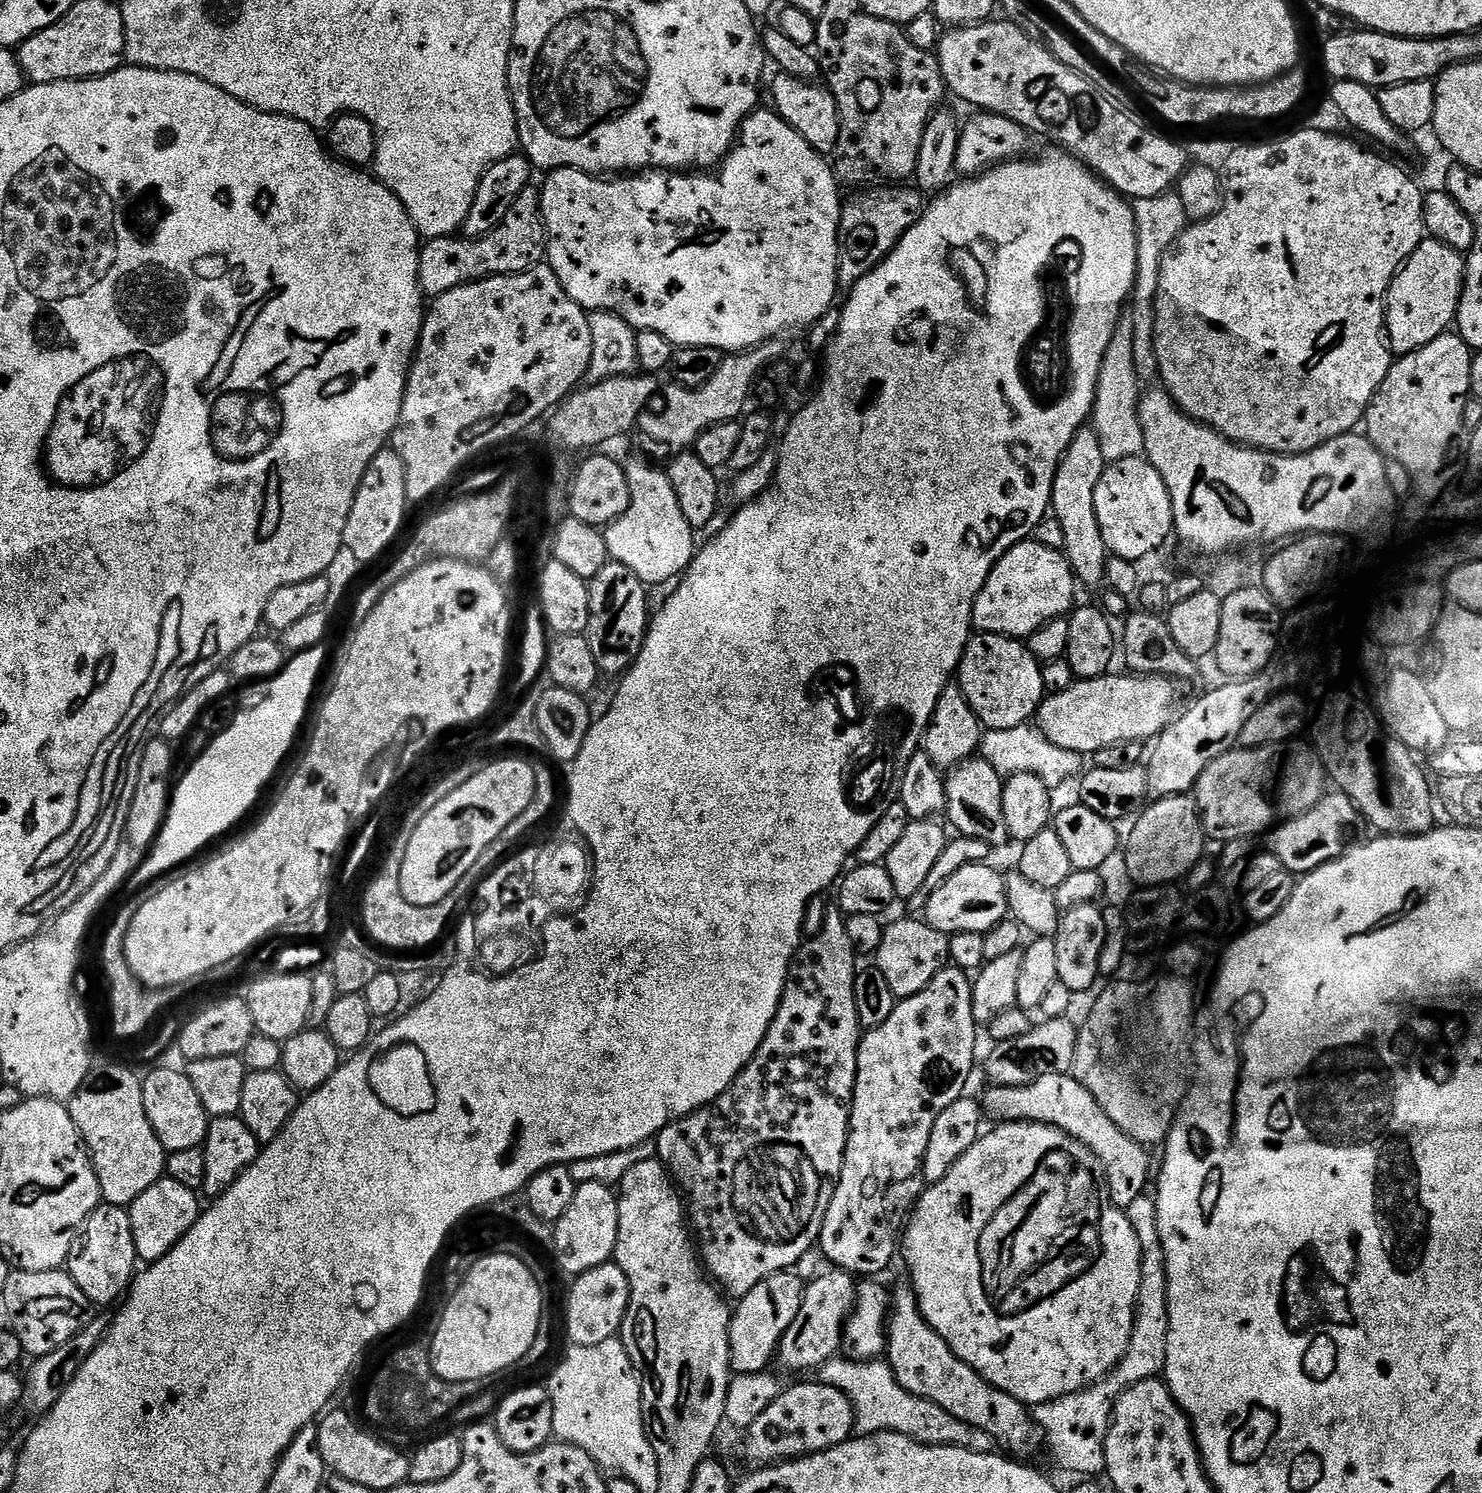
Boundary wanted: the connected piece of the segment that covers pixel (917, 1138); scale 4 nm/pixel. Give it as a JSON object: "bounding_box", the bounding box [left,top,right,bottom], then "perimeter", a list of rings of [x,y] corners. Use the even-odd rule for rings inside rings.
{"bounding_box":[818,966,978,1278],"perimeter":[[[945,966],[940,969],[938,974],[934,974],[934,978],[927,986],[923,988],[918,994],[913,996],[905,996],[897,1003],[895,1010],[890,1014],[890,1018],[886,1018],[886,1022],[882,1022],[882,1026],[877,1028],[867,1029],[860,1037],[860,1049],[858,1050],[858,1066],[856,1067],[856,1081],[854,1082],[854,1090],[852,1091],[852,1106],[848,1110],[848,1141],[846,1142],[846,1150],[844,1151],[844,1161],[842,1162],[842,1174],[836,1180],[836,1189],[830,1198],[830,1206],[826,1210],[826,1218],[822,1222],[822,1230],[820,1231],[820,1238],[818,1241],[819,1251],[824,1251],[824,1256],[829,1260],[833,1269],[841,1272],[850,1272],[856,1278],[876,1278],[879,1277],[879,1272],[884,1272],[892,1264],[892,1259],[897,1259],[898,1256],[898,1241],[902,1236],[902,1229],[905,1227],[906,1221],[909,1219],[910,1213],[917,1200],[920,1199],[926,1185],[921,1177],[922,1162],[926,1154],[926,1142],[930,1140],[930,1130],[934,1128],[934,1121],[938,1118],[938,1114],[942,1114],[942,1110],[946,1110],[946,1106],[950,1106],[950,1102],[959,1100],[961,1096],[965,1095],[966,1088],[964,1083],[968,1080],[968,1075],[972,1072],[972,1063],[976,1060],[976,1028],[978,1028],[978,1021],[972,1017],[972,980],[969,973],[963,968],[955,966]]]}

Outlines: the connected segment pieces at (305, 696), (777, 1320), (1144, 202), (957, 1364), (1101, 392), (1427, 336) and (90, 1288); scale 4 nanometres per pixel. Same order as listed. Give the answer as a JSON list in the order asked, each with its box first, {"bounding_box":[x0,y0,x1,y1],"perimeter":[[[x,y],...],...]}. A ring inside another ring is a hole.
[{"bounding_box":[131,647,324,887],"perimeter":[[[318,647],[295,653],[284,669],[271,677],[268,693],[257,704],[242,709],[229,722],[228,729],[193,762],[192,769],[181,780],[179,777],[170,797],[164,826],[151,845],[144,865],[135,869],[131,887],[151,885],[157,876],[171,873],[171,868],[187,865],[187,860],[199,848],[230,831],[255,806],[260,791],[279,770],[308,716],[308,703],[324,668],[324,651],[323,647]]]},{"bounding_box":[730,1270,806,1373],"perimeter":[[[792,1270],[774,1274],[770,1278],[758,1282],[758,1286],[754,1286],[754,1290],[750,1290],[750,1294],[739,1297],[737,1304],[740,1305],[735,1305],[730,1322],[730,1358],[733,1373],[763,1372],[769,1367],[768,1363],[771,1360],[773,1363],[780,1347],[780,1340],[786,1334],[786,1330],[790,1330],[790,1322],[794,1322],[794,1318],[798,1318],[798,1306],[804,1300],[806,1284],[803,1279],[800,1281],[795,1276],[796,1274]]]},{"bounding_box":[1128,190,1188,324],"perimeter":[[[1169,190],[1162,192],[1150,198],[1136,199],[1131,203],[1132,217],[1135,220],[1135,236],[1136,236],[1136,280],[1133,284],[1133,290],[1130,294],[1130,307],[1128,316],[1130,320],[1134,320],[1140,324],[1144,320],[1151,319],[1152,316],[1152,301],[1155,299],[1157,278],[1160,274],[1160,259],[1166,249],[1171,247],[1175,237],[1183,232],[1188,222],[1188,217],[1185,214],[1185,208],[1182,206],[1179,193]]]},{"bounding_box":[886,1286,1033,1457],"perimeter":[[[908,1286],[893,1291],[890,1296],[886,1359],[897,1382],[910,1394],[926,1398],[926,1402],[934,1402],[934,1406],[942,1406],[946,1414],[954,1414],[954,1418],[966,1422],[977,1433],[985,1432],[1005,1448],[1001,1448],[1005,1453],[1023,1457],[1020,1455],[1027,1450],[1033,1432],[1029,1409],[1010,1394],[986,1383],[969,1364],[952,1353],[952,1348],[920,1317],[916,1295]]]},{"bounding_box":[1090,330,1144,461],"perimeter":[[[1128,330],[1115,336],[1113,341],[1105,346],[1104,357],[1098,365],[1098,371],[1094,376],[1096,396],[1092,399],[1092,415],[1090,427],[1100,444],[1101,454],[1105,461],[1121,460],[1127,456],[1139,456],[1144,450],[1144,435],[1140,426],[1138,413],[1138,391],[1136,392],[1136,368],[1132,358],[1132,336]]]},{"bounding_box":[1384,238,1466,354],"perimeter":[[[1435,238],[1421,239],[1416,249],[1396,270],[1388,285],[1384,306],[1386,340],[1396,354],[1412,352],[1453,323],[1460,289],[1464,286],[1466,260],[1457,249]]]},{"bounding_box":[66,1203,138,1305],"perimeter":[[[101,1203],[80,1229],[80,1234],[68,1255],[66,1271],[78,1282],[82,1294],[92,1300],[93,1305],[112,1304],[127,1293],[137,1275],[138,1257],[134,1250],[134,1230],[130,1230],[130,1214],[127,1207],[119,1204]]]}]

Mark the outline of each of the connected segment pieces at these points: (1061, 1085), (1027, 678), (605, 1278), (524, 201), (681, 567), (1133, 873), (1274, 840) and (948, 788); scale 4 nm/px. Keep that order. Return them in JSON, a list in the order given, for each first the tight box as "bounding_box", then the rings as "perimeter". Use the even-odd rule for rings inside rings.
[{"bounding_box":[982,1072,1150,1210],"perimeter":[[[1063,1072],[1046,1074],[1020,1088],[992,1086],[989,1089],[984,1100],[982,1099],[982,1108],[987,1115],[989,1112],[996,1122],[1026,1120],[1029,1124],[1050,1124],[1053,1128],[1064,1132],[1071,1140],[1081,1144],[1102,1173],[1106,1200],[1111,1207],[1127,1210],[1130,1202],[1145,1195],[1147,1188],[1144,1187],[1147,1184],[1149,1187],[1150,1184],[1148,1156],[1144,1153],[1147,1152],[1145,1145],[1135,1144],[1128,1136],[1122,1135],[1094,1102],[1090,1092],[1083,1088],[1071,1074]]]},{"bounding_box":[958,632,1046,729],"perimeter":[[[976,632],[969,635],[964,645],[964,650],[960,654],[959,676],[958,687],[985,729],[1023,725],[1026,720],[1024,715],[1027,714],[1028,707],[1030,707],[1030,712],[1030,709],[1039,705],[1046,695],[1043,673],[1036,657],[1029,654],[1027,647],[1019,639],[1002,636],[998,632]]]},{"bounding_box":[568,1262,630,1346],"perimeter":[[[614,1262],[598,1266],[594,1270],[586,1270],[575,1277],[572,1289],[568,1292],[568,1336],[575,1346],[598,1346],[598,1342],[613,1339],[624,1325],[626,1310],[630,1302],[630,1282],[626,1274]]]},{"bounding_box":[420,186,546,298],"perimeter":[[[529,186],[522,190],[522,194],[518,194],[514,206],[510,206],[506,218],[502,218],[502,222],[493,232],[475,238],[443,236],[437,240],[427,241],[420,249],[420,290],[425,297],[435,298],[452,288],[467,284],[470,280],[484,280],[487,276],[509,276],[512,272],[525,272],[526,269],[541,263],[545,256],[546,233],[544,214],[540,211],[540,188]]]},{"bounding_box":[603,459,698,586],"perimeter":[[[639,459],[624,464],[624,473],[630,486],[630,506],[626,506],[626,514],[603,529],[603,534],[609,557],[626,566],[626,570],[634,570],[644,585],[653,586],[683,577],[696,554],[698,540],[692,537],[695,536],[694,530],[678,507],[678,498],[670,486],[667,471],[660,469],[659,472],[651,468],[656,466],[647,459]]]},{"bounding_box":[1118,794,1205,886],"perimeter":[[[1164,794],[1153,804],[1148,804],[1128,824],[1128,829],[1121,831],[1118,836],[1118,844],[1122,849],[1126,870],[1131,879],[1140,886],[1168,886],[1173,882],[1180,882],[1188,875],[1188,871],[1205,855],[1205,833],[1200,826],[1200,818],[1196,811],[1193,797],[1188,794]]]},{"bounding_box":[1265,792,1360,876],"perimeter":[[[1341,792],[1333,793],[1323,795],[1302,815],[1294,816],[1268,830],[1265,849],[1274,853],[1285,871],[1301,876],[1344,854],[1350,842],[1348,838],[1357,822],[1360,822],[1360,815],[1348,796]]]},{"bounding_box":[943,758,1006,841],"perimeter":[[[967,758],[956,761],[947,769],[944,776],[944,797],[946,798],[946,806],[943,815],[948,816],[947,823],[957,828],[961,837],[970,840],[986,840],[995,841],[995,836],[1004,836],[1006,829],[1004,826],[1004,816],[1000,812],[1000,791],[1003,788],[1002,776],[996,772],[994,766],[981,758]]]}]

